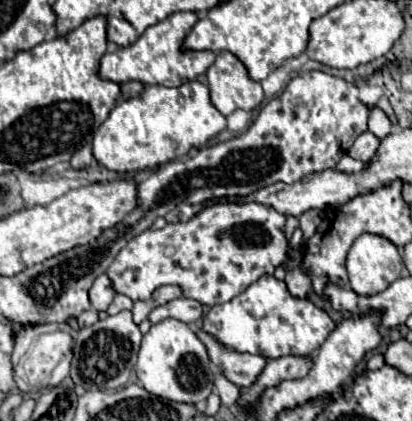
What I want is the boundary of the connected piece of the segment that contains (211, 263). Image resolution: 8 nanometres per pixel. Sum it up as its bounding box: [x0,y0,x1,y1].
[107,203,289,305]

